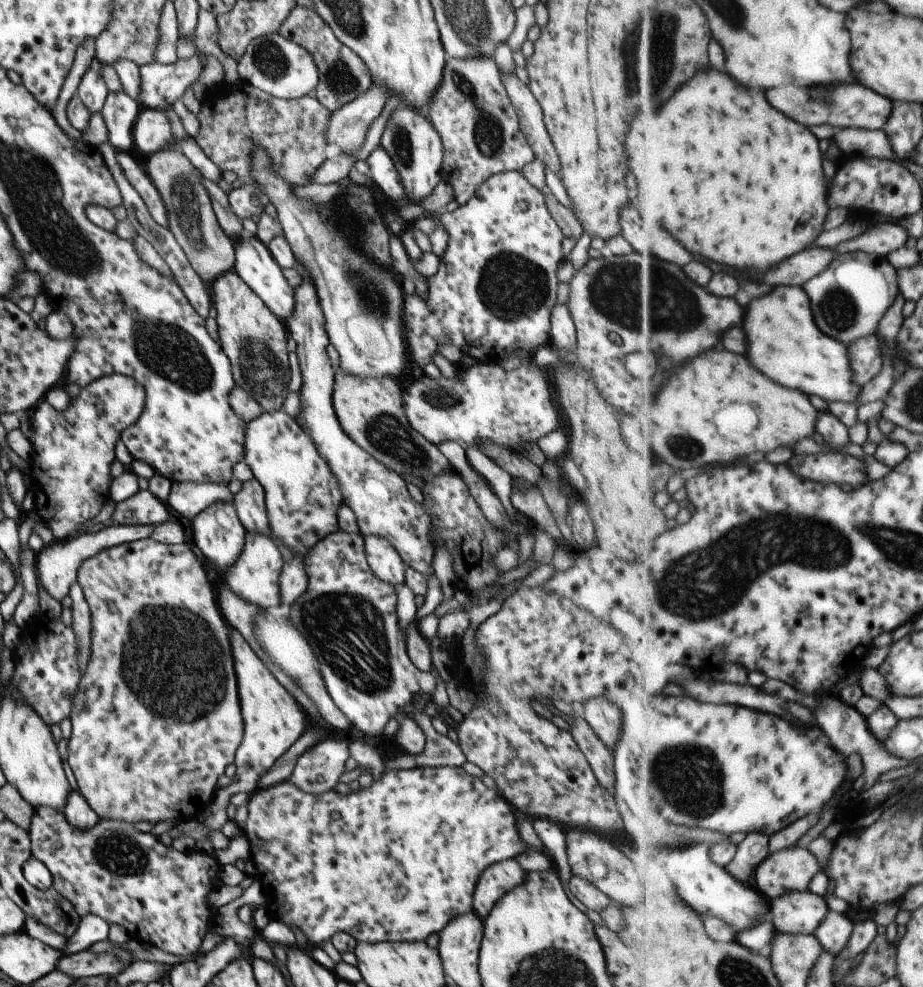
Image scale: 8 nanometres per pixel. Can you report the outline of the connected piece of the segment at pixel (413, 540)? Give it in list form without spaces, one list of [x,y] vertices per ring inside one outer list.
[[[298,262],[295,268],[301,282],[292,287],[293,312],[285,320],[287,335],[296,344],[296,357],[301,377],[299,390],[300,411],[295,422],[313,441],[317,452],[323,457],[331,472],[340,484],[342,502],[353,512],[359,534],[385,537],[397,554],[404,560],[406,567],[422,574],[425,578],[433,574],[431,560],[434,554],[432,541],[432,524],[430,516],[420,504],[411,499],[404,480],[395,472],[386,469],[383,464],[359,448],[341,430],[332,409],[332,386],[334,368],[325,353],[328,336],[324,329],[324,316],[318,303],[316,290],[306,268]]]

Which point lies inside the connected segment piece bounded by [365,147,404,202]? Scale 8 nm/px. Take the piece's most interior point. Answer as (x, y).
(383, 173)

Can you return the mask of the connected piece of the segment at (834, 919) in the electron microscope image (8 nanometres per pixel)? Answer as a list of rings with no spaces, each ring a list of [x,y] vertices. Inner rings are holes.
[[[829,911],[814,935],[825,950],[839,956],[840,952],[847,946],[853,929],[852,916],[843,912]]]

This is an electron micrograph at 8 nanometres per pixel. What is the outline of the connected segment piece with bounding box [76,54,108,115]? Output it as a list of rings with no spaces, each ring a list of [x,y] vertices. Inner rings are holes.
[[[94,54],[85,72],[81,75],[76,88],[76,95],[81,99],[85,108],[88,108],[91,115],[100,112],[108,93],[104,80],[100,75],[100,68],[102,66],[105,65],[101,64]]]

